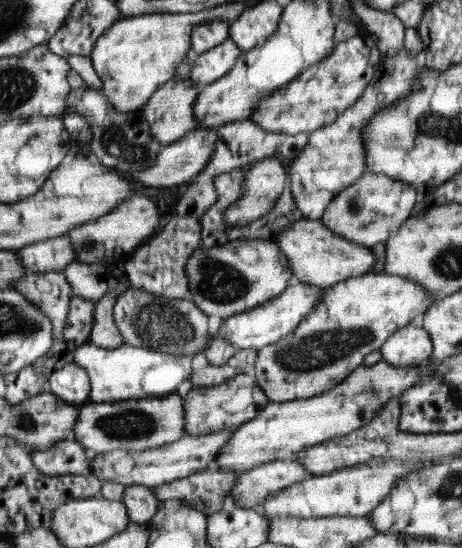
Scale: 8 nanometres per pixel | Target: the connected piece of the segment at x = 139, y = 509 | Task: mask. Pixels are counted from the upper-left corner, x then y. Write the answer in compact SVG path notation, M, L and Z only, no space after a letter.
M143 485L125 486L119 499L127 508L127 516L131 524L150 523L158 510L157 497L152 487Z

